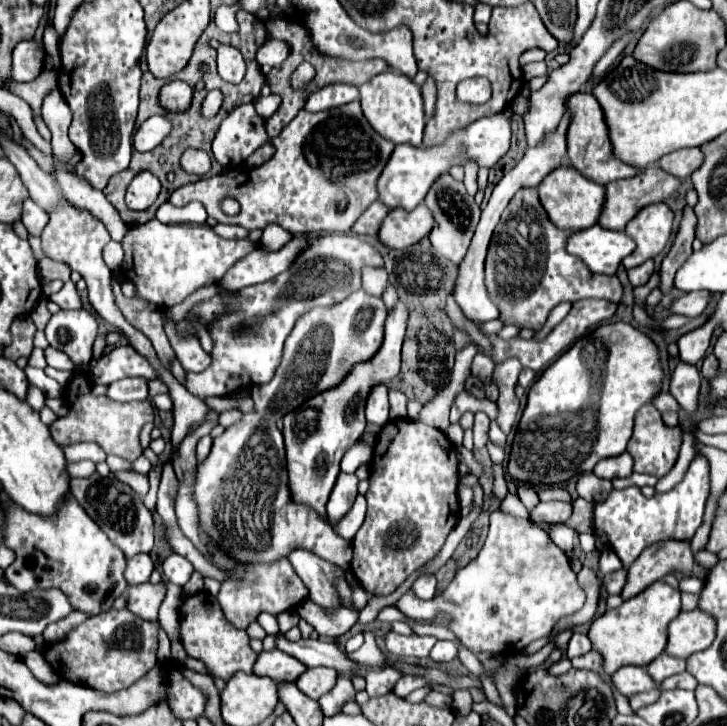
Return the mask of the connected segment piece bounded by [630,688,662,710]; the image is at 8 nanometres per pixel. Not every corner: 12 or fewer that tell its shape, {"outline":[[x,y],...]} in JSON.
{"outline":[[660,688],[630,698],[630,706],[640,710],[660,698]]}

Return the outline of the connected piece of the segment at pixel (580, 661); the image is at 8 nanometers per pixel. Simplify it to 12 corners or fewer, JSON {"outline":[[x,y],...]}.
{"outline":[[586,652],[572,658],[574,668],[600,672],[606,682],[610,678],[602,672],[602,658],[598,652]]}

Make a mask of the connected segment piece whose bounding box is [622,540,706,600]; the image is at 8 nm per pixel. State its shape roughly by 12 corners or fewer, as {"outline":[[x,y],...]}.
{"outline":[[664,540],[644,548],[628,568],[624,600],[672,570],[702,580],[690,540]]}

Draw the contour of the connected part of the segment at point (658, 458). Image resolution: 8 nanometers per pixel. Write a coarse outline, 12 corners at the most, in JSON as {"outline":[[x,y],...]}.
{"outline":[[646,404],[628,452],[634,472],[662,478],[674,466],[684,428],[664,426]]}

